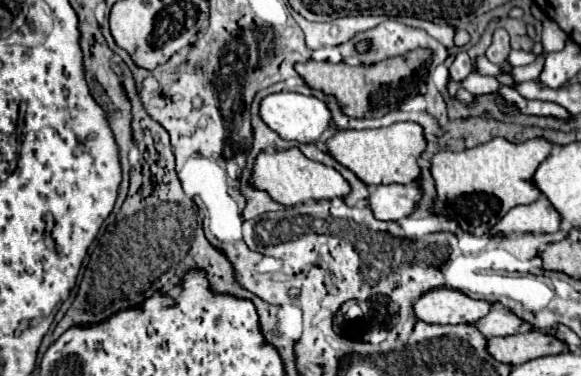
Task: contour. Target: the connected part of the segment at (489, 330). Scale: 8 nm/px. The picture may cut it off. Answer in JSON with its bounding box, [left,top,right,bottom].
[474,303,522,339]

